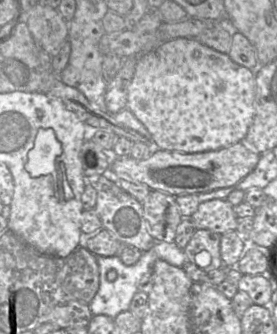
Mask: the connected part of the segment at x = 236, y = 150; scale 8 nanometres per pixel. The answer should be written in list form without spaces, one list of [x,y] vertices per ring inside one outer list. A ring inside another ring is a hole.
[[[242,142],[200,153],[181,153],[154,147],[154,152],[148,159],[113,158],[110,168],[103,176],[113,181],[124,179],[138,182],[147,185],[152,191],[161,191],[177,197],[234,186],[255,169],[260,157],[261,154],[250,150]]]

